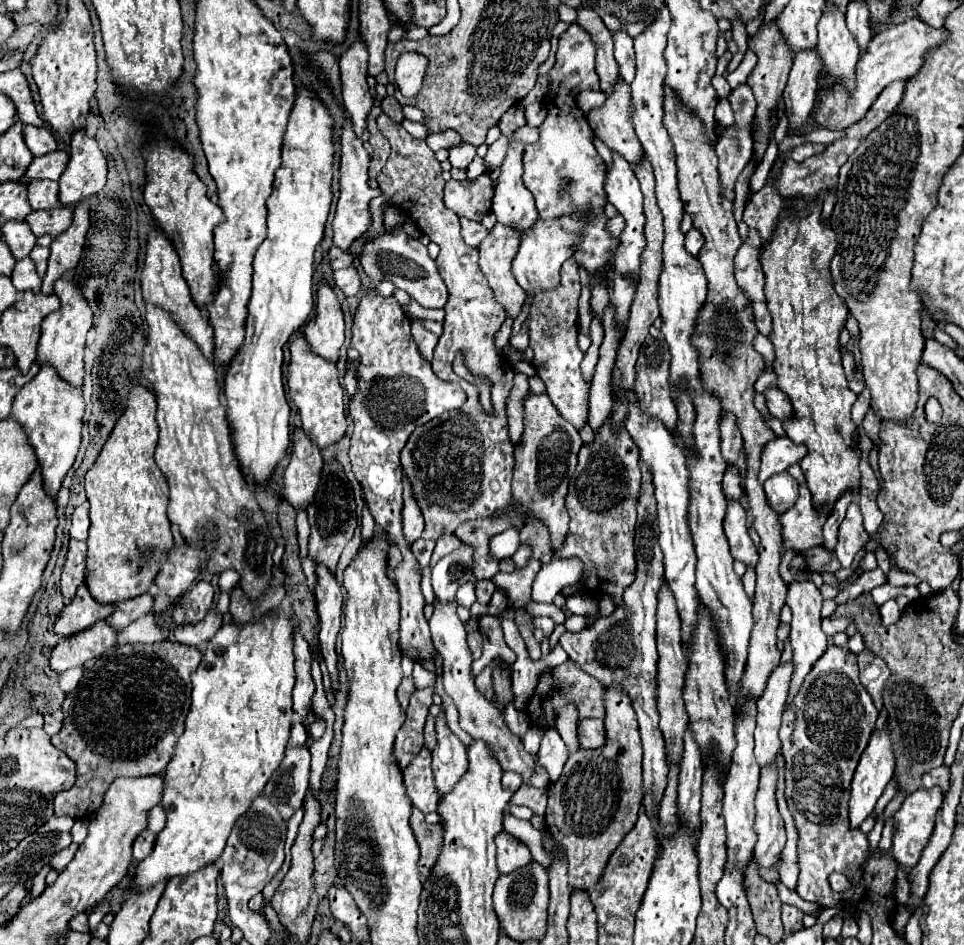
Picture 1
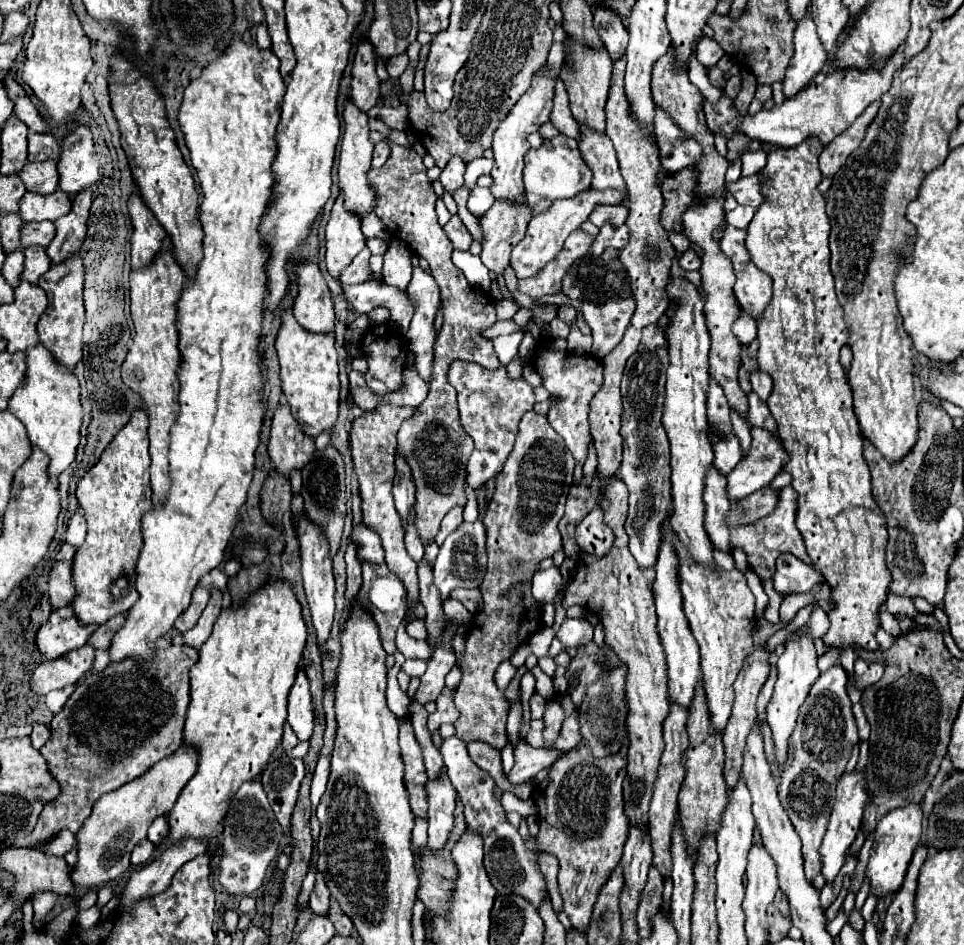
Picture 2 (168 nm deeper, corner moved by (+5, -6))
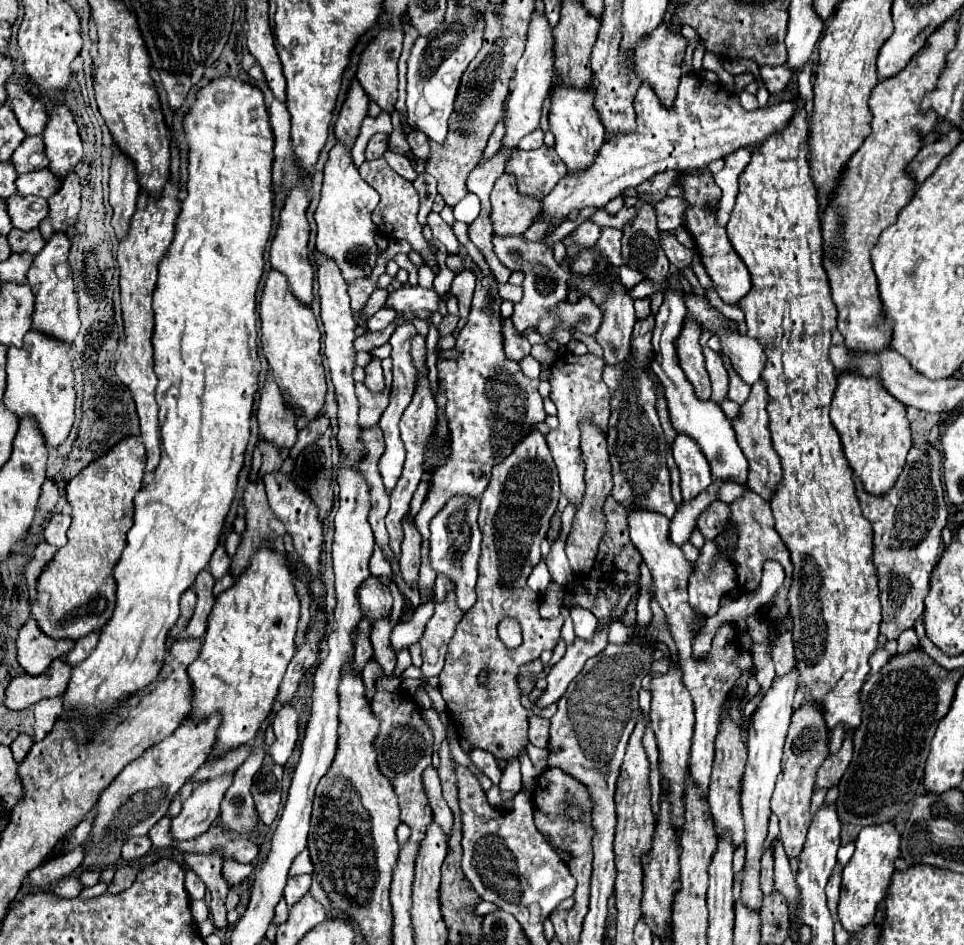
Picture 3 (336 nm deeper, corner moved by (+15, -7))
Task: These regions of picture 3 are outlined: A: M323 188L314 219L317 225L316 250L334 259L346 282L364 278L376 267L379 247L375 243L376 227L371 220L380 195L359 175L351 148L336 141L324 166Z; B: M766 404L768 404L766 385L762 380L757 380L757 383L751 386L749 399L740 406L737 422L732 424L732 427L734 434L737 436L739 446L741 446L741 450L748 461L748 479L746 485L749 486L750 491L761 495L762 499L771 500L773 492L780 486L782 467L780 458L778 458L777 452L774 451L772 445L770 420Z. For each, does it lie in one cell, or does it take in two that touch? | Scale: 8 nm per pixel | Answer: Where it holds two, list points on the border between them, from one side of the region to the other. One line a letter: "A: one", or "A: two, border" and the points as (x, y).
A: one
B: one

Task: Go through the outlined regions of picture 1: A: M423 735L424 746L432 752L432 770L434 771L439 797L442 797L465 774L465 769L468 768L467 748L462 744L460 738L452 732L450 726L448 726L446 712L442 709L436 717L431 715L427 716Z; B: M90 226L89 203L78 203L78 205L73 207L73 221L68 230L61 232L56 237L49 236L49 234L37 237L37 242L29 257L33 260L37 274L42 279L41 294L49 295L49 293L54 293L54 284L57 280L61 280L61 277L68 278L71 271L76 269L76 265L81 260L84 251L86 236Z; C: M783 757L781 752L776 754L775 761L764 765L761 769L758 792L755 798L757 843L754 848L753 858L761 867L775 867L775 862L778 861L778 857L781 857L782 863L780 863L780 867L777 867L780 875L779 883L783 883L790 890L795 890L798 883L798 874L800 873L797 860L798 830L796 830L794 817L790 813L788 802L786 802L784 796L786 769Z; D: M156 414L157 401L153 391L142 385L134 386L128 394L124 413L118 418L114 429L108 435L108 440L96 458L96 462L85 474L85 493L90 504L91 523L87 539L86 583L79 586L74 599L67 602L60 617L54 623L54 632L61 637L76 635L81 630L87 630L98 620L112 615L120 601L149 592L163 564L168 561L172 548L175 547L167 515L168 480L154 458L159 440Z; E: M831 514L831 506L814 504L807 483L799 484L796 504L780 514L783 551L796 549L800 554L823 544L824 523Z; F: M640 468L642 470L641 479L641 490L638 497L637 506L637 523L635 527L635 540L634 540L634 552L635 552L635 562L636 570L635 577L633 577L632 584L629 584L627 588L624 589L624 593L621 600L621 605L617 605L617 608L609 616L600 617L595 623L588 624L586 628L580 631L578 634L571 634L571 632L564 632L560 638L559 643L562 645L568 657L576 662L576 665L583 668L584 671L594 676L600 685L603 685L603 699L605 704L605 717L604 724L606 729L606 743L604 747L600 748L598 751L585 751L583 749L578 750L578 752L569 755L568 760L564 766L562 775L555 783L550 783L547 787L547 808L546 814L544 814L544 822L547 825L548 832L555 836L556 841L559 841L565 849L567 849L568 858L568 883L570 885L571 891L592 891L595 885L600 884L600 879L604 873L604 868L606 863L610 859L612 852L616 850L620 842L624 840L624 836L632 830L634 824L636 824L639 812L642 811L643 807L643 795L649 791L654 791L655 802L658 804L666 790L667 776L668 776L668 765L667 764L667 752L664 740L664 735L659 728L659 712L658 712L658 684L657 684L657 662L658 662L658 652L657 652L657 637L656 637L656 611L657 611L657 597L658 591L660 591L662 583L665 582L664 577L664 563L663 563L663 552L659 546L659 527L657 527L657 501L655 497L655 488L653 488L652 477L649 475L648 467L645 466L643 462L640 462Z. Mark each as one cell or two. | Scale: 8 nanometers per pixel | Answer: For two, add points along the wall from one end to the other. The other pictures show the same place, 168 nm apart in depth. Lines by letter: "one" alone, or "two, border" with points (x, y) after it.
A: two, border (435, 717), (434, 731), (436, 742), (431, 751)
B: two, border (53, 237), (49, 246), (49, 256), (43, 279)
C: two, border (775, 761), (775, 798), (786, 837), (781, 856)
D: two, border (86, 583), (85, 585), (89, 593), (95, 599), (103, 603), (116, 604)
E: one
F: two, border (603, 686), (616, 683), (631, 700), (642, 749), (641, 790), (644, 793)

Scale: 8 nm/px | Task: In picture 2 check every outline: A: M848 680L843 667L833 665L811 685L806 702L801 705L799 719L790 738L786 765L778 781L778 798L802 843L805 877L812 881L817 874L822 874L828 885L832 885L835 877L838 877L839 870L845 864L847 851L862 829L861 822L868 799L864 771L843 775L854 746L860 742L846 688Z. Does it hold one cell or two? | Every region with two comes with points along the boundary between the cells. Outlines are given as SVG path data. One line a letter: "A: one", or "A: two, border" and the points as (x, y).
A: two, border (842, 774), (835, 784), (835, 795), (826, 829), (818, 847), (820, 873)

